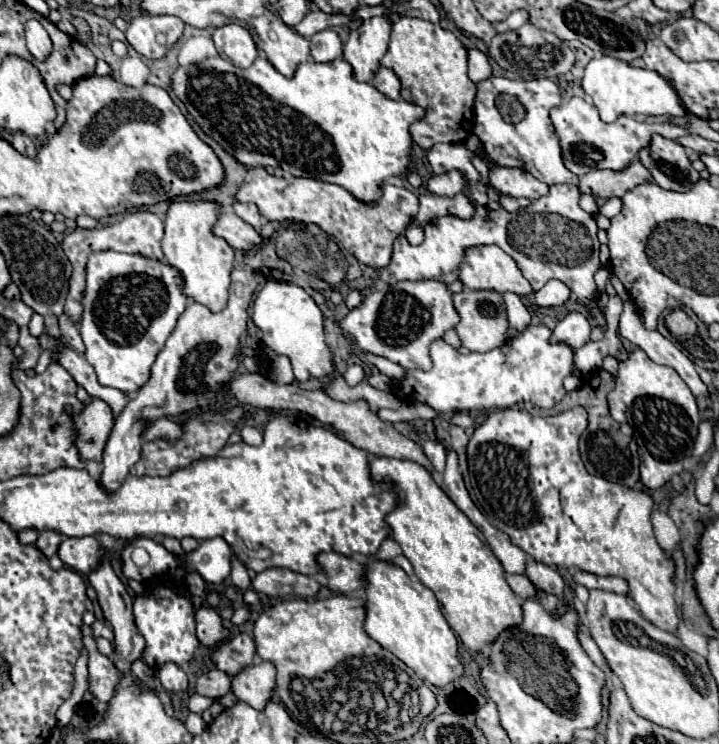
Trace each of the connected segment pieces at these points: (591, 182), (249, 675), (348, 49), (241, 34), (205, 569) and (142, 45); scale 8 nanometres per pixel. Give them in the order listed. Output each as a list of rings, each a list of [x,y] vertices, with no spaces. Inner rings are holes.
[[[634,159],[620,171],[612,169],[588,171],[586,175],[580,177],[578,189],[580,193],[590,193],[594,197],[610,199],[610,197],[622,197],[626,191],[650,181],[652,181],[650,171],[640,163],[640,159]]]
[[[258,661],[246,665],[240,673],[232,677],[230,691],[244,703],[262,709],[272,697],[276,685],[276,667],[270,661]]]
[[[372,17],[372,19],[364,21],[356,31],[350,33],[350,37],[344,45],[344,59],[352,65],[354,79],[366,81],[366,83],[372,81],[372,75],[380,67],[380,59],[388,51],[388,43],[390,43],[390,25],[388,25],[386,17]]]
[[[228,23],[224,27],[214,29],[212,39],[216,43],[216,49],[224,59],[232,61],[236,67],[250,67],[254,59],[260,55],[250,31],[242,25]]]
[[[214,537],[200,541],[200,547],[194,549],[192,553],[186,553],[182,561],[186,565],[190,563],[188,567],[198,571],[206,579],[206,583],[220,585],[230,575],[230,557],[232,557],[230,545],[222,537]]]
[[[138,15],[128,23],[128,43],[146,59],[164,57],[182,37],[184,21],[174,15]]]

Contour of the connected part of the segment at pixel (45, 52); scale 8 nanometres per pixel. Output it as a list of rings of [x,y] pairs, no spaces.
[[[30,19],[26,23],[26,43],[28,43],[28,49],[30,53],[42,61],[50,55],[52,51],[52,41],[50,41],[50,35],[46,33],[46,29],[36,21],[36,19]]]

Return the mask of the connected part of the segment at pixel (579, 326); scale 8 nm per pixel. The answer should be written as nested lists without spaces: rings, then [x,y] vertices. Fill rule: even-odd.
[[[568,313],[552,331],[550,343],[566,343],[572,349],[582,347],[590,339],[590,323],[588,317],[582,313]]]

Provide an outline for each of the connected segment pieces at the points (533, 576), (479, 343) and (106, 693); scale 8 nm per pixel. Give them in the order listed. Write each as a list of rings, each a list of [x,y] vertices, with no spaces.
[[[528,561],[526,567],[526,577],[538,587],[538,591],[562,597],[564,595],[564,579],[560,577],[560,573],[544,563],[538,561]]]
[[[464,289],[454,295],[454,305],[456,305],[456,311],[460,313],[460,323],[456,325],[456,333],[466,349],[484,353],[484,351],[502,347],[508,341],[508,337],[506,337],[508,317],[506,317],[506,307],[504,307],[500,293]]]
[[[82,625],[82,641],[84,647],[88,649],[90,655],[90,663],[88,663],[88,689],[92,691],[92,695],[100,701],[110,701],[116,695],[116,687],[122,679],[122,671],[114,665],[114,661],[110,657],[104,657],[94,641],[92,629],[88,625]]]

